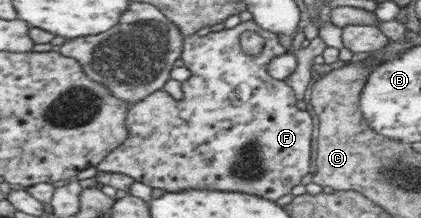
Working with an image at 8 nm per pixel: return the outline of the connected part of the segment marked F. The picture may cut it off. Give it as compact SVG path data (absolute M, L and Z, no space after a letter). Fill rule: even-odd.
M252 20L242 21L242 23L236 25L233 29L222 29L221 31L214 31L214 33L209 32L207 35L204 35L204 37L198 37L195 34L187 36L181 58L183 66L190 72L190 77L188 77L186 81L181 82L181 98L174 99L166 92L154 91L153 94L148 95L140 103L129 105L128 117L126 117L128 137L120 146L114 149L112 153L102 158L95 168L97 171L104 171L104 173L126 173L128 177L132 177L134 181L140 181L140 183L144 183L144 185L148 185L148 187L152 189L161 189L164 192L177 192L189 189L218 189L218 191L237 191L273 201L276 201L276 199L282 197L282 195L286 195L286 193L290 193L290 190L300 184L300 179L308 173L308 157L310 157L310 135L312 135L312 129L310 129L310 115L306 113L306 110L300 111L300 109L296 109L296 103L294 103L296 99L294 99L294 95L292 95L292 89L283 81L272 79L272 77L266 73L266 63L268 63L268 60L284 52L286 52L286 48L278 44L276 36L265 31L264 28L260 28ZM244 31L252 31L264 39L264 46L262 46L260 53L252 55L242 51L238 44L238 38L240 37L240 33ZM132 147L138 147L138 149L144 147L144 151L148 151L146 155L170 155L170 157L156 157L156 161L154 161L154 157L148 157L148 159L146 159L146 157L144 157L144 159L142 159L142 157L130 157L130 155L132 155L132 153L130 153Z

